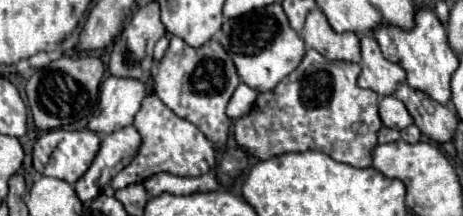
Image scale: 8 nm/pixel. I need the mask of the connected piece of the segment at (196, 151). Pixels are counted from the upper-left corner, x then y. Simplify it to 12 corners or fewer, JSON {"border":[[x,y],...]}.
{"border":[[156,94],[134,118],[136,158],[114,190],[158,172],[202,176],[214,144]]}

